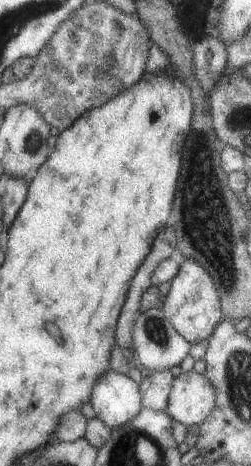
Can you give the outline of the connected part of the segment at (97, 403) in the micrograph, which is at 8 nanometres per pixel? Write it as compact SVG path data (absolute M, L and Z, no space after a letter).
M112 370L99 376L89 402L95 416L110 430L125 425L142 408L139 386L130 377Z

